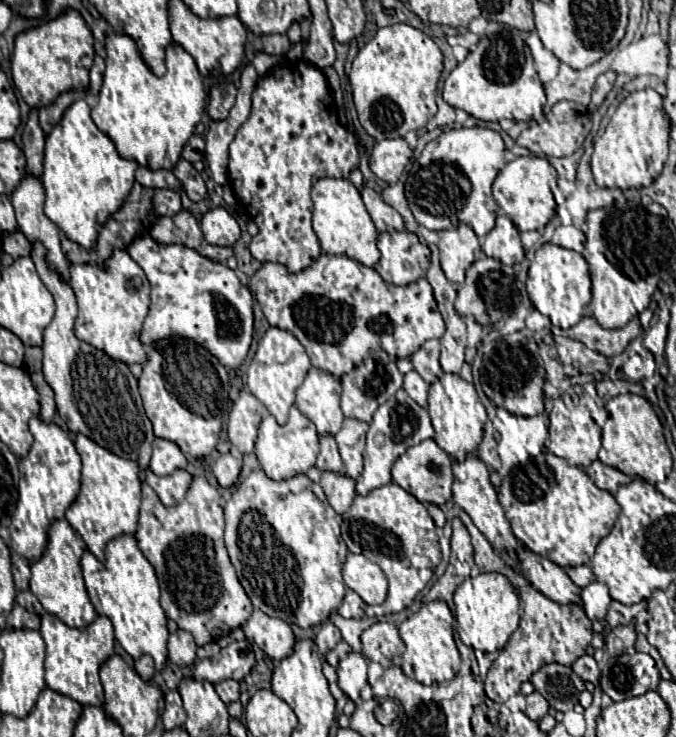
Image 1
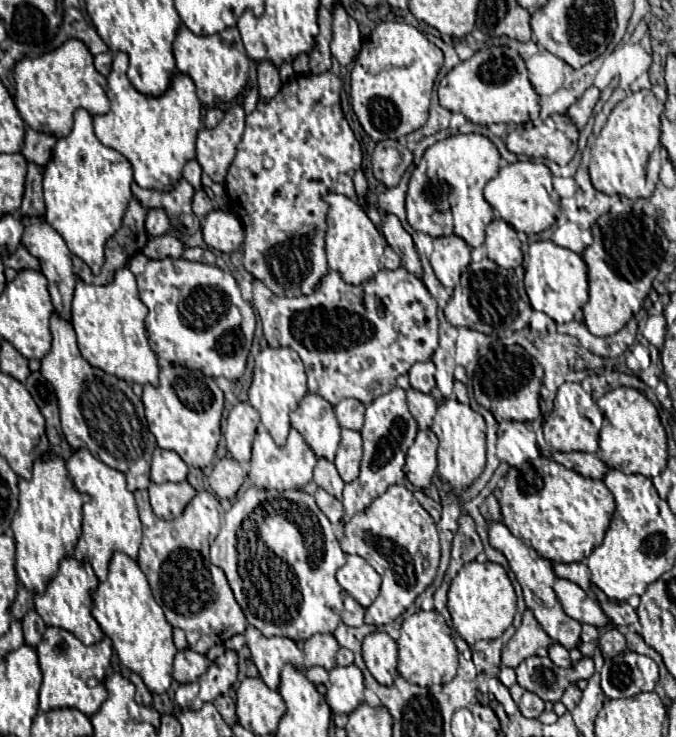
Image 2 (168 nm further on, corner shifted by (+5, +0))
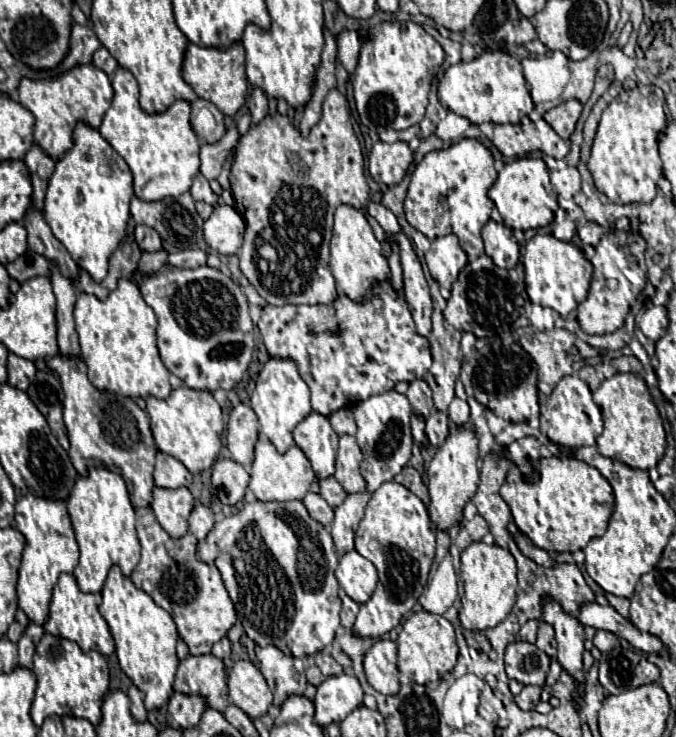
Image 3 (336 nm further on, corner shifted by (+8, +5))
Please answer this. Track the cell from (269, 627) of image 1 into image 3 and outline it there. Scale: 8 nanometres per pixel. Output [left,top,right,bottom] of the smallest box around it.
[256,644,308,706]

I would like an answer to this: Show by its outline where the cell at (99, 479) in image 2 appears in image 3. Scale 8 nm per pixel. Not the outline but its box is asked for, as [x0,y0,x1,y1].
[68,468,140,592]

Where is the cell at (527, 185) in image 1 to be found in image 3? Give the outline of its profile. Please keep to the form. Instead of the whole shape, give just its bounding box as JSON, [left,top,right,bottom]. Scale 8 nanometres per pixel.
[488,158,559,230]

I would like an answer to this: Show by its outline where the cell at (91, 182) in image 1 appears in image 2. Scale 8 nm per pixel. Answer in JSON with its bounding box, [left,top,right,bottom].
[43,109,133,275]

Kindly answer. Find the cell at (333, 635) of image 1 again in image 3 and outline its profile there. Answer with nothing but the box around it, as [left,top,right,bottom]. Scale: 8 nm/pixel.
[312,652,344,676]

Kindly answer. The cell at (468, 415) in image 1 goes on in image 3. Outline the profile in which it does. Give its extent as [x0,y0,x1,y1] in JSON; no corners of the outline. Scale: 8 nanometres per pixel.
[428,422,478,530]

